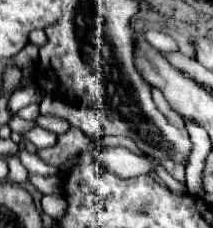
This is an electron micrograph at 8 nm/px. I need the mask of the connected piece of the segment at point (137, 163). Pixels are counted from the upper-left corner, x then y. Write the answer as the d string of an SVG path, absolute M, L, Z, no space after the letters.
M101 148L99 158L107 166L107 170L119 174L121 178L141 176L141 174L149 174L153 170L167 184L169 190L181 190L181 192L185 192L185 186L181 186L177 180L173 180L169 176L169 173L164 171L162 166L152 165L151 158L137 156L137 154L129 152L127 148Z

